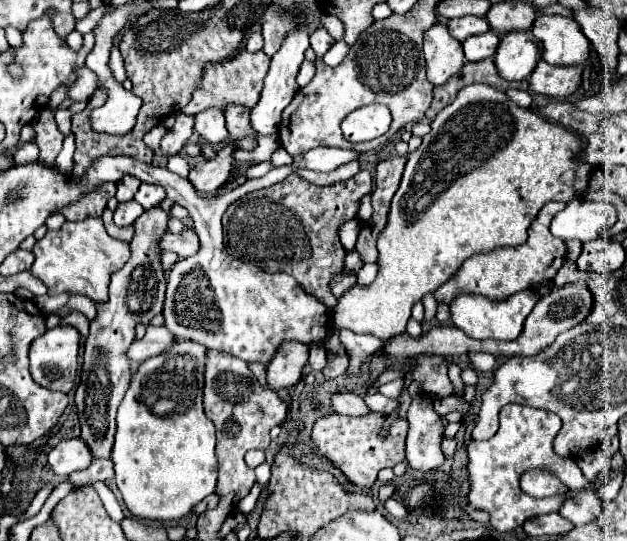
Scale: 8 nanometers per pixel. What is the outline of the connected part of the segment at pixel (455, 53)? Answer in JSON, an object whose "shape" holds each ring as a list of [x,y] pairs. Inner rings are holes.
{"shape":[[[435,23],[425,33],[423,53],[427,61],[427,79],[433,85],[443,85],[467,63],[461,43],[449,33],[449,27],[441,23]]]}

